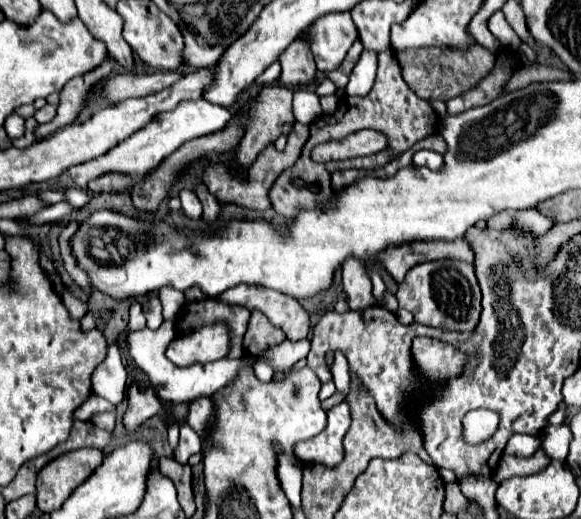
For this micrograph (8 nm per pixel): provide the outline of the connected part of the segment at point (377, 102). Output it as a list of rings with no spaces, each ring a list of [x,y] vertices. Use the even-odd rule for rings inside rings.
[[[385,50],[381,54],[377,54],[377,82],[373,86],[373,90],[365,96],[365,98],[351,98],[351,96],[345,96],[339,100],[339,108],[335,114],[331,116],[321,116],[319,120],[311,122],[309,126],[309,140],[307,144],[303,146],[303,152],[299,156],[299,160],[295,162],[295,166],[289,170],[289,174],[301,178],[305,184],[317,184],[319,186],[319,194],[311,192],[307,186],[305,188],[299,188],[297,192],[289,194],[283,190],[283,182],[277,180],[275,186],[271,188],[271,196],[275,198],[275,204],[273,208],[277,208],[275,212],[281,214],[281,216],[293,216],[295,212],[299,212],[301,208],[299,206],[309,206],[313,202],[317,202],[319,198],[323,198],[329,188],[331,188],[331,174],[335,170],[341,170],[341,168],[381,168],[385,166],[391,158],[403,154],[405,150],[409,150],[415,142],[423,140],[425,136],[431,136],[437,132],[437,114],[433,112],[433,108],[429,106],[427,100],[421,100],[419,96],[415,96],[415,92],[411,92],[411,88],[407,88],[403,76],[401,76],[401,68],[399,64],[395,64],[397,60],[393,58],[393,52],[391,50]],[[365,128],[371,128],[371,130],[377,130],[381,132],[383,136],[387,136],[387,148],[381,150],[379,154],[375,156],[363,156],[363,158],[353,158],[353,160],[343,160],[343,162],[327,162],[327,164],[315,164],[309,156],[311,148],[325,142],[325,140],[339,140],[339,138],[345,138],[353,132],[359,132],[359,130],[365,130]]]

